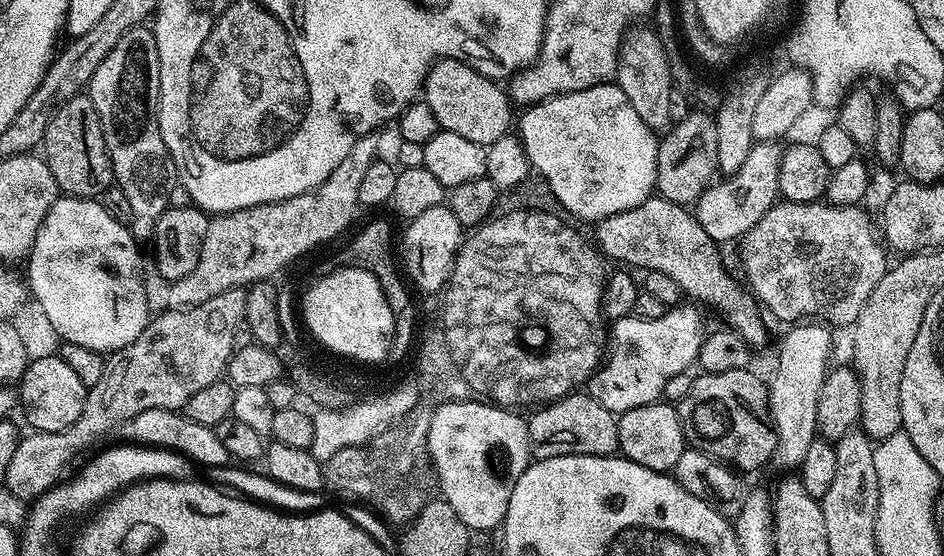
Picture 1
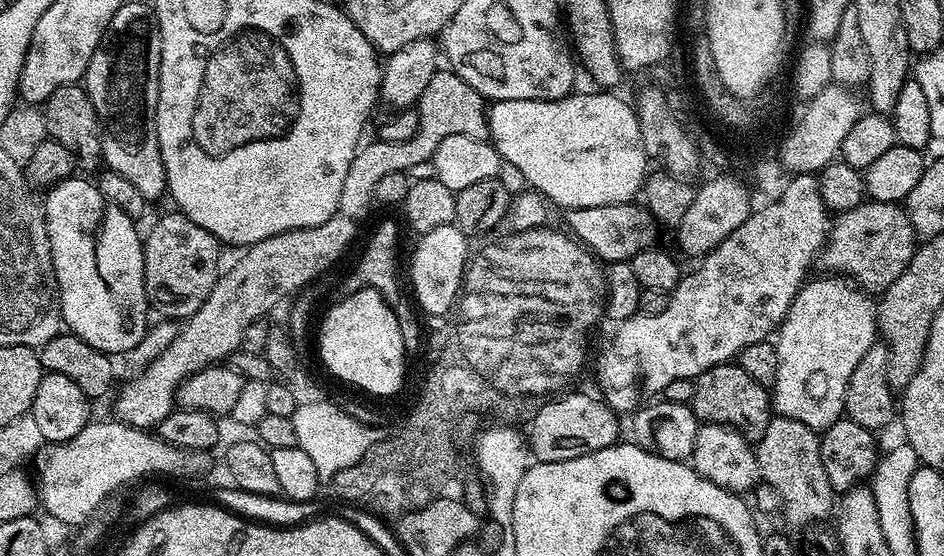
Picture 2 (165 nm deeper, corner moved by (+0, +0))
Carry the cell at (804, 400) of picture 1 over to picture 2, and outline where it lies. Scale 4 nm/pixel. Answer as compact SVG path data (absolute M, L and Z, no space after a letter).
M824 274L821 280L812 278L805 283L800 293L794 298L794 302L790 306L786 318L780 324L778 335L774 340L776 353L778 354L778 378L774 382L772 389L770 389L770 399L775 415L794 418L796 422L802 422L806 426L813 428L817 434L823 433L825 428L829 428L830 425L838 422L845 415L844 399L846 398L846 386L850 382L850 374L854 374L854 366L858 366L858 362L862 362L862 354L866 354L866 350L870 350L870 346L877 343L878 340L876 306L877 301L865 289L861 288L859 284L853 282L851 279L839 274Z

